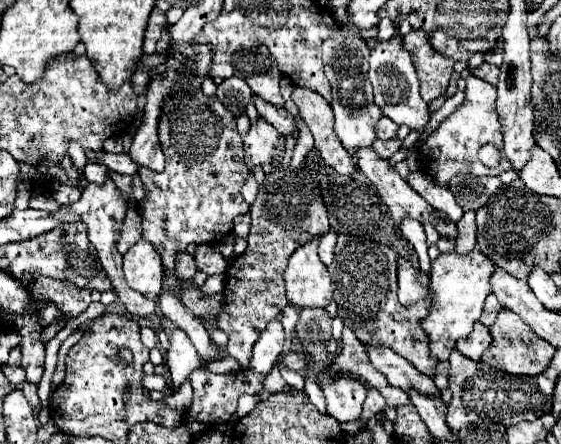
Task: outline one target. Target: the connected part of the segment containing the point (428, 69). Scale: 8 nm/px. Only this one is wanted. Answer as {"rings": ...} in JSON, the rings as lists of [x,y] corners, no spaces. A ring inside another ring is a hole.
{"rings":[[[423,29],[411,31],[405,37],[405,49],[411,53],[419,83],[421,83],[421,97],[425,101],[433,101],[439,95],[445,95],[449,87],[449,79],[453,75],[453,59],[433,51],[427,35]]]}

